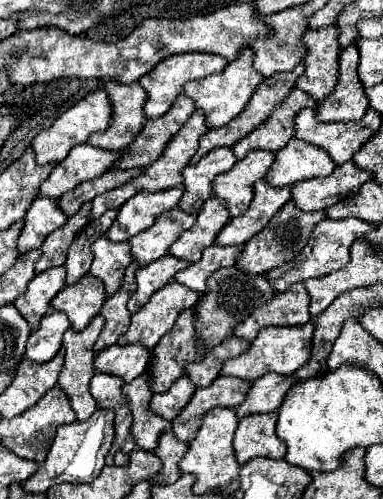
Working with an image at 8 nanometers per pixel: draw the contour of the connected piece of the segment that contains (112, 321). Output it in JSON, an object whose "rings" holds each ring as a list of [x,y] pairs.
{"rings":[[[131,262],[129,268],[125,270],[125,278],[123,278],[121,288],[103,302],[101,314],[105,316],[105,326],[103,326],[103,330],[95,342],[95,348],[93,348],[95,354],[101,352],[103,348],[115,344],[117,338],[127,332],[129,320],[131,320],[131,314],[127,310],[127,300],[137,288],[137,280],[135,280],[137,270],[139,270],[139,264]]]}

